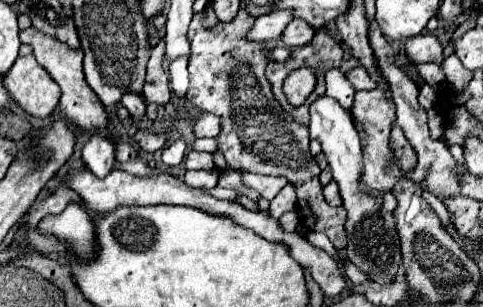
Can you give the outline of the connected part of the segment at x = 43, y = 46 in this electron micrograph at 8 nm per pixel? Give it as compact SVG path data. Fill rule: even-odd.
M27 28L23 32L19 32L19 38L23 44L31 44L33 46L33 54L37 58L37 62L51 74L51 78L61 86L61 102L59 102L59 108L65 112L65 118L69 122L73 122L77 126L77 130L85 136L91 136L91 134L97 134L101 132L101 124L107 132L107 138L117 146L119 140L121 140L121 134L113 128L107 112L105 112L105 106L99 102L99 98L95 98L95 94L91 94L91 88L87 86L85 78L83 78L83 52L81 50L73 50L71 46L59 42L57 38L51 38L51 36L45 36L45 34L39 34L35 32L33 28Z

